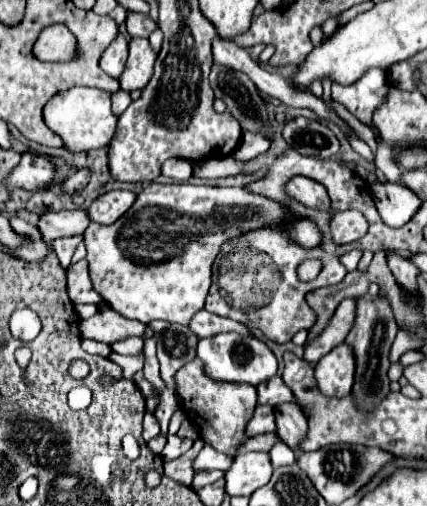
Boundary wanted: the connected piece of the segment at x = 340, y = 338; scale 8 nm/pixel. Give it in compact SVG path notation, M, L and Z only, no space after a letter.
M344 299L334 317L330 319L328 327L322 331L320 337L316 337L312 343L308 343L304 347L304 359L310 363L316 363L320 357L324 357L326 353L330 353L334 347L342 345L346 335L350 333L352 325L356 321L356 301L354 299Z

